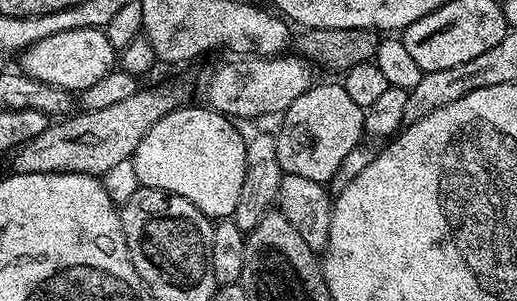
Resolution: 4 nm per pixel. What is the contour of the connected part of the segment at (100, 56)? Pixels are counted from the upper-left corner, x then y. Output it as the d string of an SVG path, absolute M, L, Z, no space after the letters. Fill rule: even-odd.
M82 28L81 30L65 30L61 34L51 34L41 42L34 44L21 54L21 71L24 76L45 82L49 86L63 88L72 94L82 94L93 82L101 82L105 74L109 74L117 64L117 50L109 42L106 31L101 28Z

